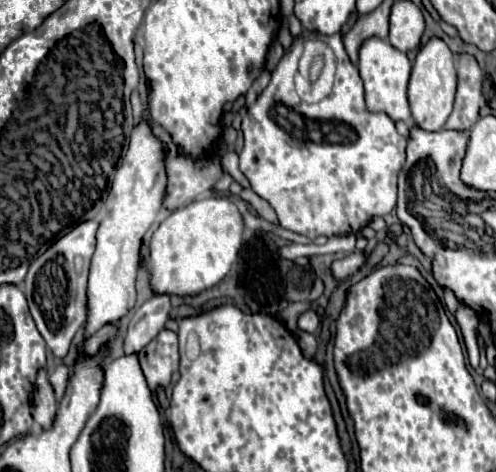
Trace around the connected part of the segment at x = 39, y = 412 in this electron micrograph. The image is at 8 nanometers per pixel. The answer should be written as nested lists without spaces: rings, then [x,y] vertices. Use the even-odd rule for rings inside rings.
[[[43,369],[43,371],[39,371],[37,383],[35,383],[33,419],[35,419],[43,429],[49,429],[49,427],[53,427],[55,413],[57,413],[57,401],[55,401],[55,395],[53,395],[51,385],[49,385],[49,381],[47,381],[47,373],[45,373],[45,369]]]

